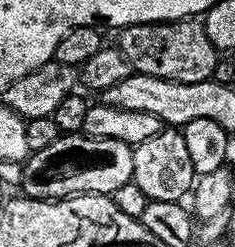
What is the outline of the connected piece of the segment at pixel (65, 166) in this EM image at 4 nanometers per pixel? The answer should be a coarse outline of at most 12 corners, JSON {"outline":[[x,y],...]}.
{"outline":[[60,136],[23,162],[39,201],[110,195],[132,179],[133,146]]}

